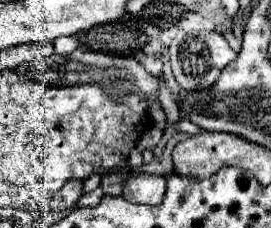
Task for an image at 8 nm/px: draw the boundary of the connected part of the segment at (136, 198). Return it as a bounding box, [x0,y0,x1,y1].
[123,175,167,205]

